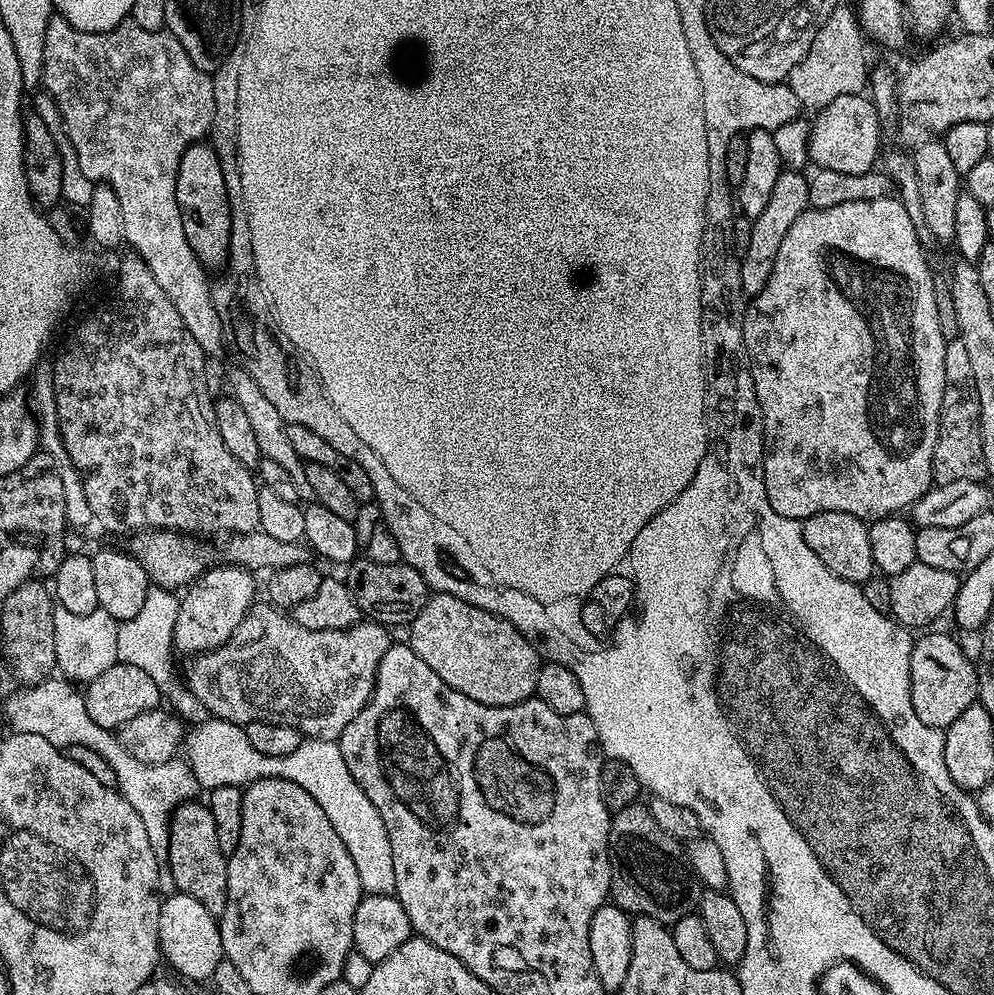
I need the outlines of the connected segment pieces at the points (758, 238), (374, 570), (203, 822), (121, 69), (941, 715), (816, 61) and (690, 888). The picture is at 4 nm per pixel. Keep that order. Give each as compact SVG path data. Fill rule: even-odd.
M800 170L781 171L778 182L774 185L774 191L762 209L752 221L750 230L750 242L748 248L740 256L740 273L742 274L742 290L745 297L751 298L758 295L762 286L770 282L770 270L774 270L774 258L778 258L778 246L782 246L782 238L790 231L790 226L798 222L798 218L807 212L810 205L810 190L808 189L808 176Z
M357 558L347 565L346 572L348 589L361 613L369 621L385 626L411 625L412 619L420 613L422 606L426 606L430 595L428 583L422 578L422 574L418 574L418 570L403 562L382 566L382 562Z
M189 802L173 810L169 822L169 868L176 883L176 891L190 898L198 898L206 910L215 917L226 910L226 874L228 856L218 846L218 834L214 834L214 814L207 803Z
M53 14L46 26L42 88L52 95L60 111L60 120L76 151L76 164L81 174L91 182L109 184L118 194L127 247L132 247L129 249L135 255L148 262L150 274L158 278L158 286L166 290L166 296L174 302L174 310L182 314L186 330L194 334L194 342L202 346L205 357L222 355L224 340L226 344L224 318L216 307L210 280L208 284L209 273L194 250L190 250L190 242L186 242L176 197L178 162L182 162L182 154L186 154L190 145L201 143L216 123L211 75L190 62L190 54L182 50L182 42L167 30L151 32L125 22L109 32L83 32L70 26L66 18Z
M928 630L915 637L912 653L910 654L910 702L914 706L914 714L926 722L926 726L945 729L972 704L977 703L976 695L976 666L971 655L964 653L964 648L952 636L944 632Z
M837 6L818 30L814 42L810 42L806 58L788 75L786 82L790 90L794 90L794 98L798 98L801 109L819 110L830 106L834 98L842 98L842 94L865 91L870 80L870 63L864 57L864 43L866 37L855 11L851 7Z
M643 803L617 811L608 826L608 862L612 866L611 903L633 917L649 916L673 925L697 911L702 885L688 861L685 845L662 830Z

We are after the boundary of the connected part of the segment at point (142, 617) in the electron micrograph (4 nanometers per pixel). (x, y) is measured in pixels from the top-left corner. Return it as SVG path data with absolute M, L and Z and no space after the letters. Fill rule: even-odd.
M149 585L145 604L142 605L134 618L123 621L118 632L118 661L121 664L137 666L146 670L158 687L165 705L185 723L201 724L211 719L206 706L198 701L197 696L187 687L185 681L176 674L174 664L170 661L173 649L173 630L178 618L179 597L171 590L160 586Z

